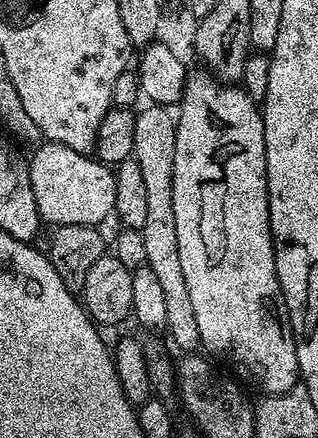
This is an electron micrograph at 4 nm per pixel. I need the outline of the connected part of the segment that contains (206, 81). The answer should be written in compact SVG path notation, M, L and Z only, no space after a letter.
M207 69L194 70L187 76L184 94L178 102L176 115L176 136L174 137L174 225L178 228L178 253L182 260L182 274L186 277L186 289L190 289L190 301L194 317L198 320L200 347L209 356L225 359L242 378L253 383L264 395L285 395L291 387L297 386L300 370L296 342L288 320L288 310L278 285L276 272L276 245L272 241L272 230L268 220L268 178L266 177L266 145L264 144L264 117L257 100L245 93L243 86L220 82Z

